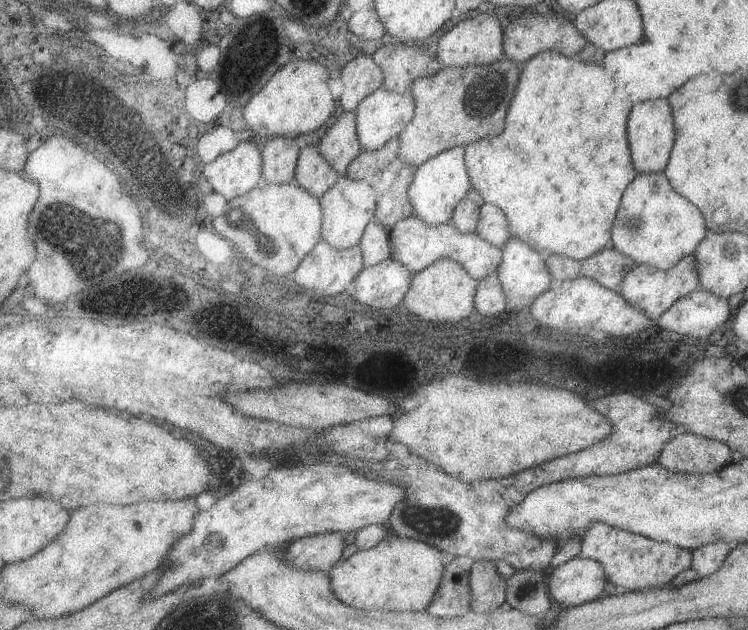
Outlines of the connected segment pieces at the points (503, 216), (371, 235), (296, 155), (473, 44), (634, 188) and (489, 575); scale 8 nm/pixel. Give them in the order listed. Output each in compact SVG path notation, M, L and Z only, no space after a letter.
M487 203L482 205L481 218L476 232L485 240L490 240L491 244L502 249L513 235L507 213L503 212L502 208Z
M377 220L369 224L362 242L364 264L367 268L375 266L392 257L391 230Z
M284 135L269 140L262 151L263 183L284 184L295 181L301 154L295 136Z
M481 13L472 19L465 19L457 23L449 32L438 41L437 58L447 67L489 66L506 56L503 46L505 31L501 20L494 13Z
M657 172L636 174L623 191L618 214L614 218L614 226L610 230L610 238L614 249L622 252L623 256L631 257L637 266L647 264L651 268L666 271L675 266L684 256L691 255L706 233L705 221L699 209L669 186L664 172Z
M477 560L468 565L474 597L473 611L493 613L507 601L507 578L493 560Z

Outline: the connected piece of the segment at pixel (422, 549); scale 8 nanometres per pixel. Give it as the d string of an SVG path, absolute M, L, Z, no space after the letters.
M389 532L375 548L357 550L329 575L335 594L346 605L368 611L426 612L442 587L450 559L436 546Z

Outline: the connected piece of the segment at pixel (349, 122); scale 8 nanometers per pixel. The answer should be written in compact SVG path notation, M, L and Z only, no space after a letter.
M344 111L319 142L320 152L341 175L347 175L350 165L363 152L358 132L358 114Z

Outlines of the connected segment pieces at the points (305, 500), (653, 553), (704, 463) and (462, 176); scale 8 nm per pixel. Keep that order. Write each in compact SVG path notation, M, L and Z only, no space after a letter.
M297 463L287 467L272 467L262 479L249 479L242 482L228 495L216 497L215 503L195 519L193 530L183 536L165 558L165 574L151 592L151 600L157 600L170 592L175 592L184 584L198 583L207 576L226 575L242 563L247 557L255 556L260 551L273 549L283 542L301 540L314 534L360 531L371 525L387 525L395 506L407 498L407 488L391 484L386 480L373 480L361 472L331 463Z
M594 522L585 530L581 541L581 556L584 559L599 561L605 569L607 582L625 591L645 591L667 586L679 572L691 566L692 551L656 541L624 530L611 528L611 525Z
M687 432L663 444L656 463L671 472L709 474L732 461L731 451L724 442Z
M458 146L431 158L418 168L410 189L410 198L415 208L414 215L431 225L452 224L455 209L473 189L466 162L466 146Z

